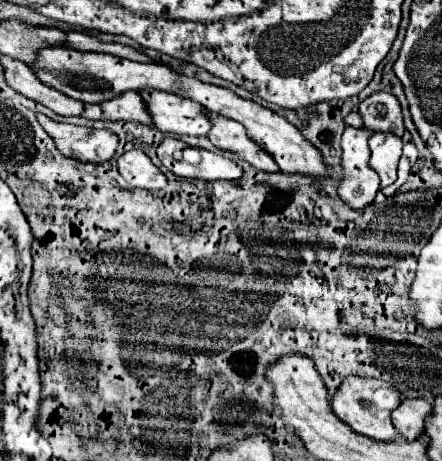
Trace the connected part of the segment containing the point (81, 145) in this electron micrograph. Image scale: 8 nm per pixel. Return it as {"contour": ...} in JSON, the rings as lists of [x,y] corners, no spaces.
{"contour":[[[36,115],[42,129],[54,139],[56,149],[76,161],[84,163],[104,163],[114,157],[118,147],[118,137],[108,129],[76,127],[68,123],[56,123],[46,115]]]}

